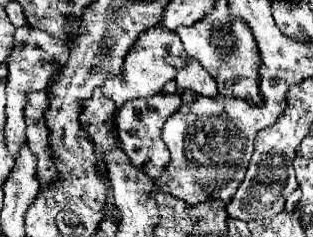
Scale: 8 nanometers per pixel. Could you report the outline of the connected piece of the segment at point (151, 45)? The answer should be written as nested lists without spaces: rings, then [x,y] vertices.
[[[156,24],[144,32],[140,32],[138,40],[134,42],[132,50],[128,52],[126,60],[124,60],[124,68],[122,68],[122,84],[118,84],[118,78],[114,80],[106,80],[100,90],[106,98],[114,100],[116,106],[124,106],[128,100],[134,98],[150,98],[154,94],[160,94],[162,88],[166,86],[166,82],[176,78],[176,68],[170,66],[166,62],[168,56],[180,56],[180,58],[188,58],[188,54],[184,52],[184,46],[180,44],[180,36],[172,30],[168,30],[164,24]]]

